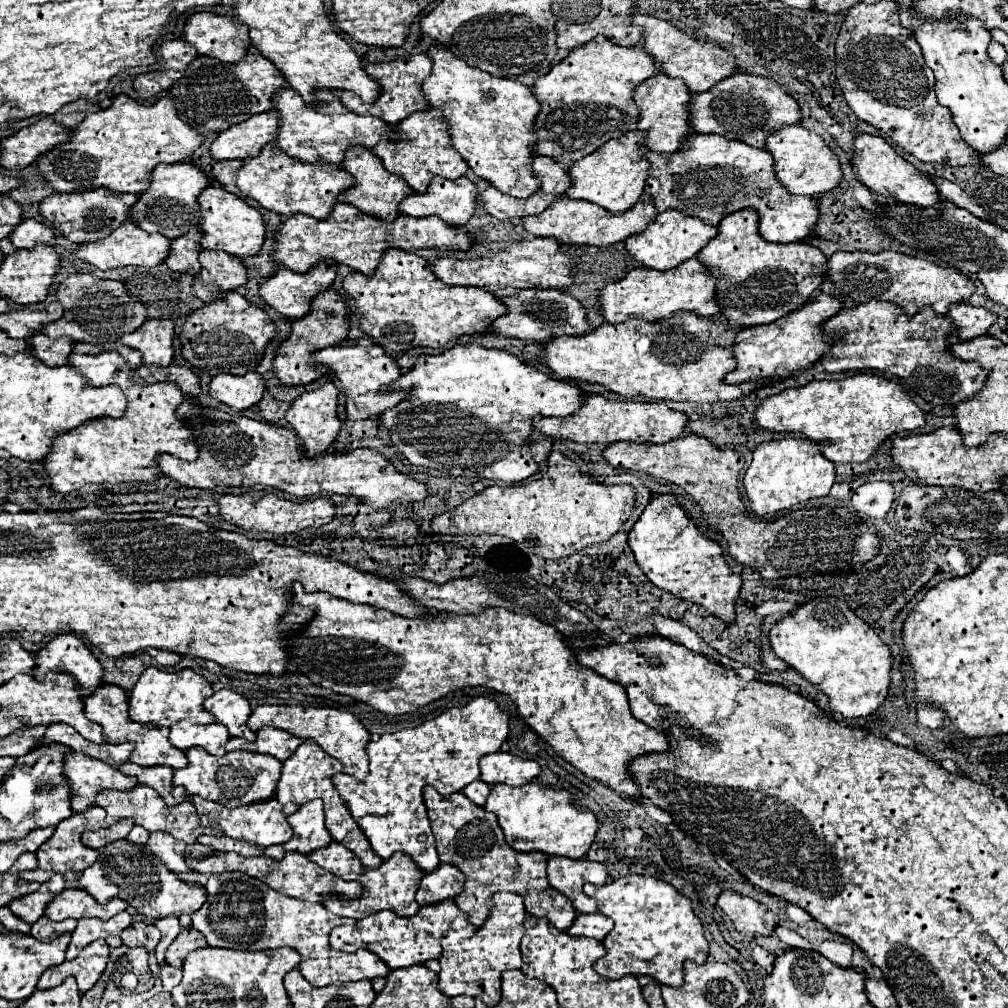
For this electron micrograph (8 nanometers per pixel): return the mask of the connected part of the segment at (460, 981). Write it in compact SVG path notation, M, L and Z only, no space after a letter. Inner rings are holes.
M494 893L490 915L482 927L468 939L460 939L452 943L450 937L442 937L442 957L440 957L440 981L438 989L448 997L468 995L468 997L482 997L488 1007L494 1007L500 1001L500 975L504 969L520 969L520 939L522 933L518 931L524 925L524 903L522 897L516 893Z

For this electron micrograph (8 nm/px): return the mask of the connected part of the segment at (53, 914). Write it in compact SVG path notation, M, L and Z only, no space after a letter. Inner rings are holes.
M64 889L62 893L58 893L58 897L54 897L54 901L50 901L50 905L46 905L46 917L50 917L52 921L64 921L68 917L110 919L126 907L128 905L122 899L114 899L102 905L94 901L94 897L90 897L90 893L86 893L84 889Z

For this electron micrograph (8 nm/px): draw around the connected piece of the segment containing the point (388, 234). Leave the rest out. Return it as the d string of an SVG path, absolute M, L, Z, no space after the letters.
M336 203L332 213L318 221L310 215L296 213L284 219L278 225L276 237L274 237L274 249L272 259L280 265L284 265L290 271L306 273L310 267L314 267L322 259L332 259L336 263L348 265L364 275L372 275L382 259L382 251L386 249L404 249L414 251L422 247L434 247L434 249L468 249L472 245L472 239L458 227L452 227L444 223L440 217L410 217L410 215L398 215L394 221L380 221L372 215L362 213L358 207L350 203Z

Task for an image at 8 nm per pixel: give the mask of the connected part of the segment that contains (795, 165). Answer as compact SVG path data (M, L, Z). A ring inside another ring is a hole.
M800 123L782 125L778 131L770 133L770 137L766 139L766 151L774 157L774 171L778 175L778 181L792 195L816 197L818 193L834 189L842 179L836 155L824 145L820 135L804 129Z

